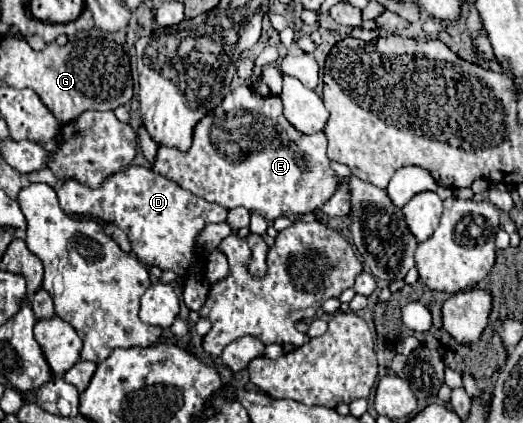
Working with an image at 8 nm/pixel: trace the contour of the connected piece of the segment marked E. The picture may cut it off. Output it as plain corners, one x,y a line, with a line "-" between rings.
242,84
234,88
206,118
194,126
192,148
188,152
158,146
156,162
152,170
164,178
178,182
192,194
216,202
230,210
244,206
250,212
260,214
266,220
276,220
280,216
300,216
316,208
322,208
338,188
338,174
330,168
330,158
326,156
326,134
302,134
290,126
282,114
280,96
256,96
250,86

